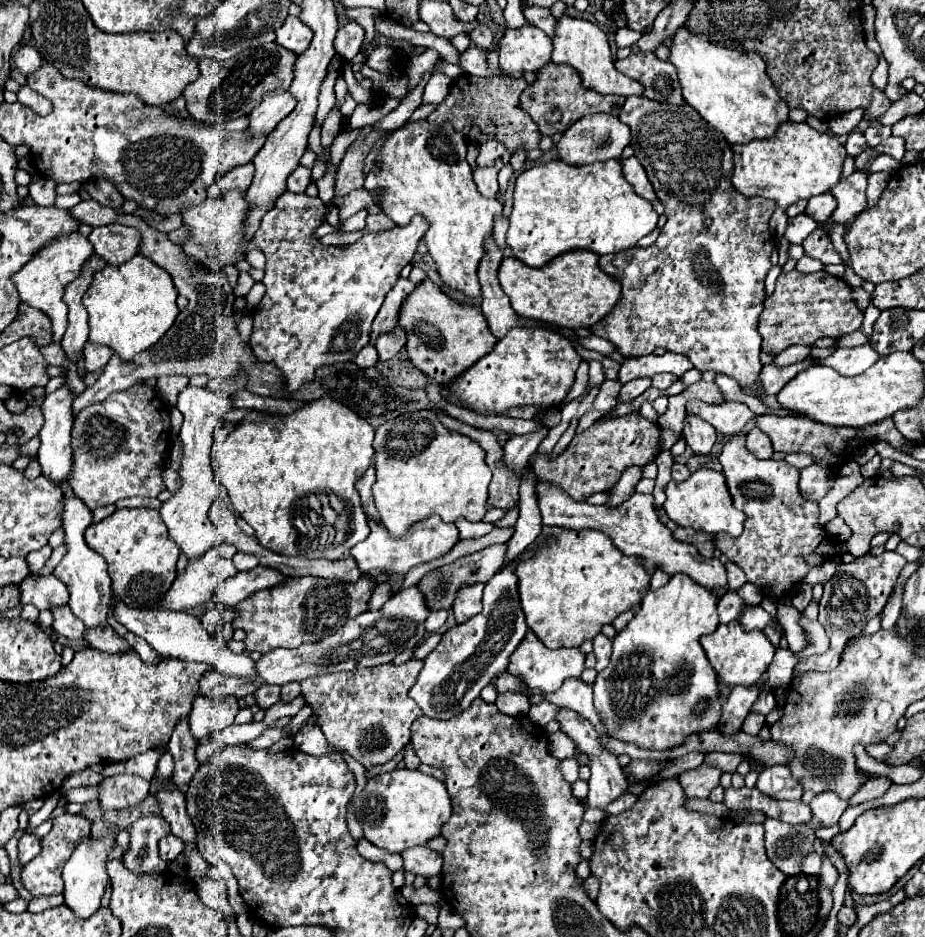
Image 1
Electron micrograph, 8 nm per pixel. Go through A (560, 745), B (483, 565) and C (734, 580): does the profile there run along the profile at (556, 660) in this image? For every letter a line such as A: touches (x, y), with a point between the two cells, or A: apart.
A: apart
B: apart
C: apart

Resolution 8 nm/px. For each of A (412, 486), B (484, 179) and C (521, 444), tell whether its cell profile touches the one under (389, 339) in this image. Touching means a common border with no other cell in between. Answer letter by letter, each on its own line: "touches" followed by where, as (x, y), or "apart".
A: apart
B: apart
C: apart

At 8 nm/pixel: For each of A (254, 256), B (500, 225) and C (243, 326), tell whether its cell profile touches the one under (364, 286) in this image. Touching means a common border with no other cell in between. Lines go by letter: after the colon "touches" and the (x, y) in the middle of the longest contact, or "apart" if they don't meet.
A: touches (261, 252)
B: apart
C: touches (252, 328)

